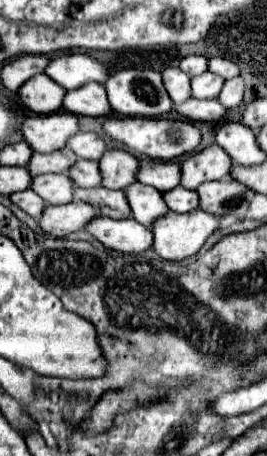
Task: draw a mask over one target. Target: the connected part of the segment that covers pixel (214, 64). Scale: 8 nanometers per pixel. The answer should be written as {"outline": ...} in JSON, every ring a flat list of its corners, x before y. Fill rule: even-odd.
{"outline":[[210,58,208,60,208,70,212,74,218,74,222,76,224,80,230,80,234,76,238,76,238,66,226,58]]}

